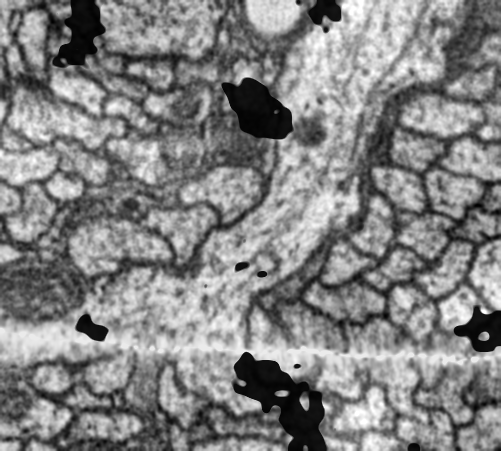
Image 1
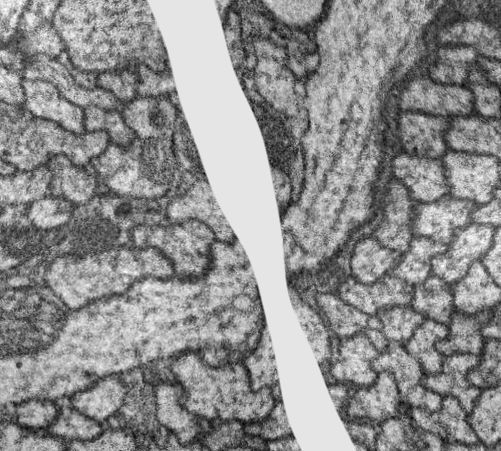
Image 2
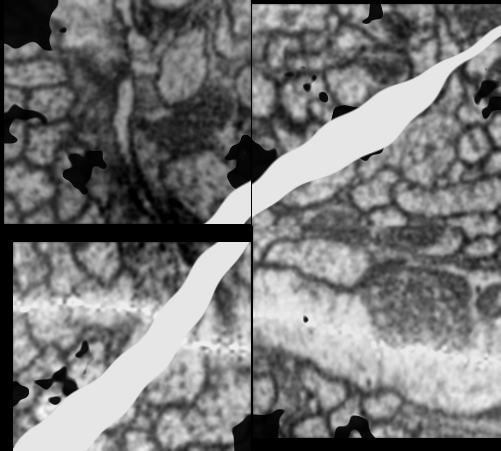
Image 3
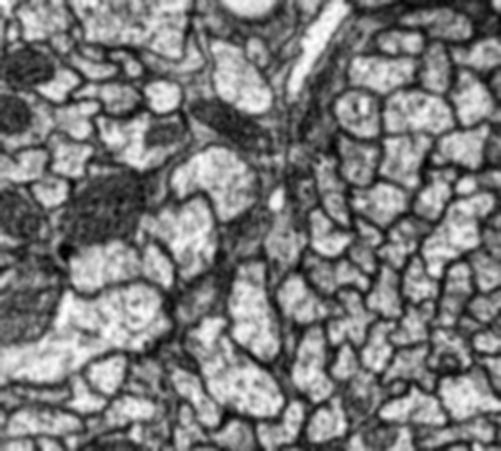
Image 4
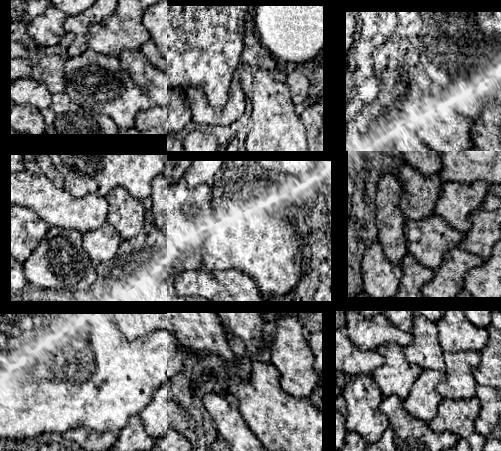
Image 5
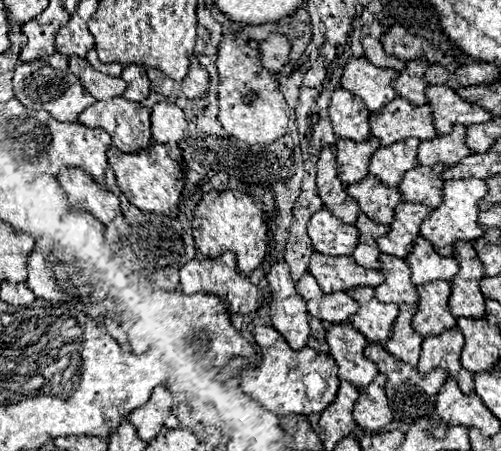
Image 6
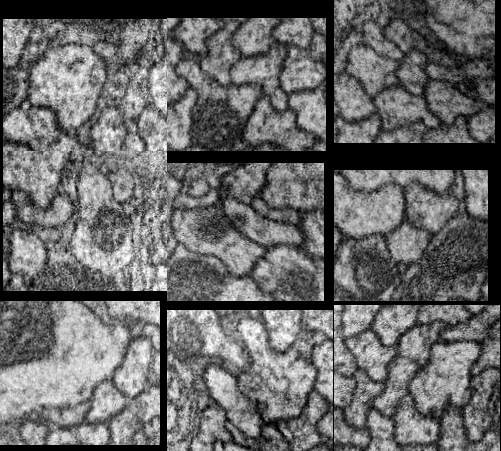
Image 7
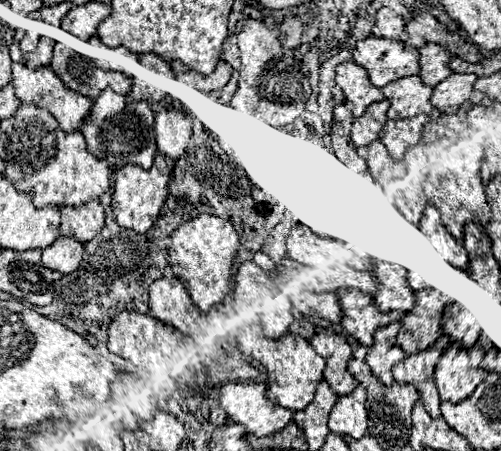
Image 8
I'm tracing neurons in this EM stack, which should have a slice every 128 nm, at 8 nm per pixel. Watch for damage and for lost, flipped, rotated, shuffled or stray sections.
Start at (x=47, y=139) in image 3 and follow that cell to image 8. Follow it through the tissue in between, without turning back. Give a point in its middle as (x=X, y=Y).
(x=366, y=129)

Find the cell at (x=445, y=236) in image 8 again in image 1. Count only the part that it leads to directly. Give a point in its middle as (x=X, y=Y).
(x=463, y=309)

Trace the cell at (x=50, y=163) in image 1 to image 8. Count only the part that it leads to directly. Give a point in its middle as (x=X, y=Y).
(x=12, y=218)

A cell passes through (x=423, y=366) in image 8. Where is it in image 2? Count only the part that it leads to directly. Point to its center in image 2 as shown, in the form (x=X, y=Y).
(x=454, y=382)

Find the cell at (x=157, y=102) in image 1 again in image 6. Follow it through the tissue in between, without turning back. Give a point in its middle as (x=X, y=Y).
(x=168, y=122)

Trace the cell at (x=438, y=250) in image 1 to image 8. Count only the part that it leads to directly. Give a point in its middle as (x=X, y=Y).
(x=380, y=162)

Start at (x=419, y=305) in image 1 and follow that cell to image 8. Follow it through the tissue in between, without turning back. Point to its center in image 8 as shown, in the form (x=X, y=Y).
(x=394, y=295)

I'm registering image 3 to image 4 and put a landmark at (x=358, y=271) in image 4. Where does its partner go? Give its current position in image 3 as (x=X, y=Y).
(x=80, y=290)

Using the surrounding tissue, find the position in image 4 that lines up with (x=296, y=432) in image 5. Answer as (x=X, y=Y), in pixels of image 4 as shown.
(x=257, y=390)

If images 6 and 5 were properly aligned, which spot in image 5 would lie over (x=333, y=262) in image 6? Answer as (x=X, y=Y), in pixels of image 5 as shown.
(x=363, y=315)

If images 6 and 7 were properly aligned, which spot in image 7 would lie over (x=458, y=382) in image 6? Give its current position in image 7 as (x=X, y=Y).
(x=275, y=103)

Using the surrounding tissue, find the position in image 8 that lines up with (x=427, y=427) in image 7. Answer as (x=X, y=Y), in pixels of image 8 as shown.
(x=462, y=251)

